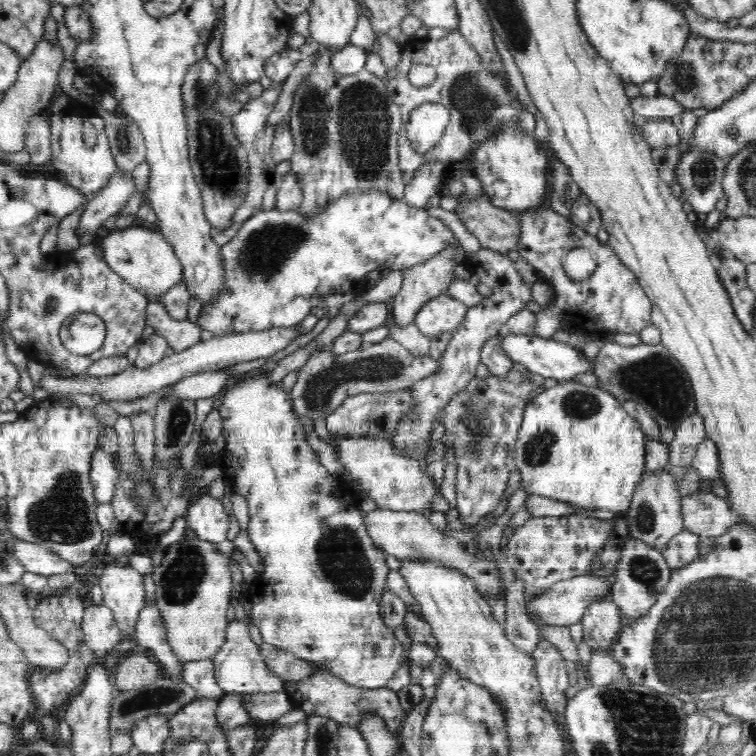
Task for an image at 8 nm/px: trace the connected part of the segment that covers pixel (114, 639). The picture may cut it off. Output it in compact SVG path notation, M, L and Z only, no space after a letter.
M104 604L85 609L81 629L86 645L95 652L99 661L109 660L112 650L122 640L113 612Z

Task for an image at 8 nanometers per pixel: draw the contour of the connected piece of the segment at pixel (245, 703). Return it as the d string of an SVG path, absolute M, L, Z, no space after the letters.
M285 688L278 692L240 693L242 707L246 708L256 722L274 721L294 708L292 699Z

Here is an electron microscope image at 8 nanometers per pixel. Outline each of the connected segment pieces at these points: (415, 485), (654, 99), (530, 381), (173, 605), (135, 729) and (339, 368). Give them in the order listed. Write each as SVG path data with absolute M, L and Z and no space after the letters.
M337 437L336 458L352 480L361 482L361 489L376 501L378 508L392 511L423 512L440 494L432 478L425 471L425 461L398 453L390 439Z
M641 94L639 97L630 99L630 106L634 114L649 119L671 119L686 112L686 107L682 106L682 103L678 103L671 96L660 94L646 97Z
M514 364L510 372L501 378L490 374L486 380L472 378L470 384L458 392L450 402L444 405L437 423L442 423L446 431L441 441L445 446L444 462L456 464L456 508L458 518L465 524L466 530L472 529L482 517L497 508L502 496L507 489L508 478L516 470L513 457L513 448L517 441L524 416L524 407L529 403L528 396L543 385L545 379L529 372L526 366Z
M184 536L163 550L164 558L160 565L155 566L152 578L155 584L154 603L160 609L160 615L164 621L168 645L182 662L211 659L227 642L226 610L234 602L232 572L230 571L232 558L218 553L216 543L200 540L197 537Z
M150 714L134 723L129 734L133 745L144 754L163 753L164 743L169 736L168 714Z
M388 335L376 344L363 344L359 349L336 356L334 352L318 351L299 369L298 380L292 388L291 400L296 415L325 420L340 403L350 396L370 392L386 394L412 388L414 384L440 368L440 362L431 356L414 356L402 344Z

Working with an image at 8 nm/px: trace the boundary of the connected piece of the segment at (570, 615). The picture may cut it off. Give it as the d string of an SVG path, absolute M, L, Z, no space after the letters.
M584 573L554 583L544 594L532 598L526 604L526 613L528 613L530 621L536 623L536 626L538 623L546 626L570 626L580 622L580 618L583 618L588 606L594 604L598 598L608 596L608 592L611 592L611 584L606 577L596 576L594 573Z

